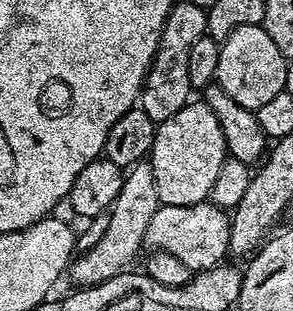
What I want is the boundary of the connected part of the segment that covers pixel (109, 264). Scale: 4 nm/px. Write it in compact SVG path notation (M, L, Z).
M148 161L134 164L125 172L120 193L114 204L110 206L108 233L104 233L99 244L88 251L81 252L71 262L68 268L68 279L71 279L79 288L91 287L127 270L133 264L130 262L137 257L138 250L143 250L148 233L148 221L152 221L152 213L156 213L159 206L156 177L152 174L152 165Z

